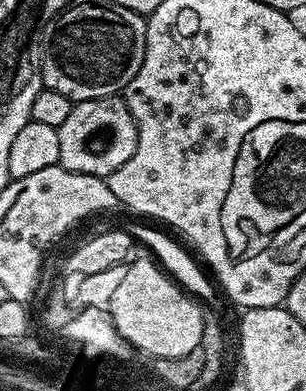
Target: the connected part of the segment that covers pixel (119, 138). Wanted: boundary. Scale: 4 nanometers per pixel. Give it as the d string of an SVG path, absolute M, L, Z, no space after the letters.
M122 96L98 97L72 104L69 119L65 119L59 128L59 138L59 164L64 169L106 179L133 155L137 147L137 127Z

